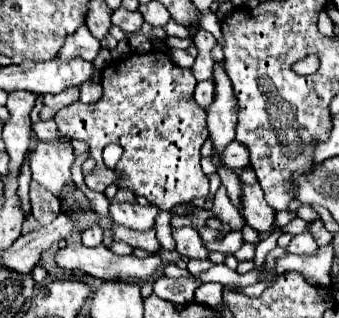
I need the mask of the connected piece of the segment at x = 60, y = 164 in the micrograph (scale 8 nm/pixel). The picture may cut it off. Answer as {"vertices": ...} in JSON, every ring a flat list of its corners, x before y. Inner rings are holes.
{"vertices":[[38,142,30,154,32,178,50,190,56,198,64,198,68,192,76,190,72,180,72,164,76,160,74,148,66,144,44,144]]}

